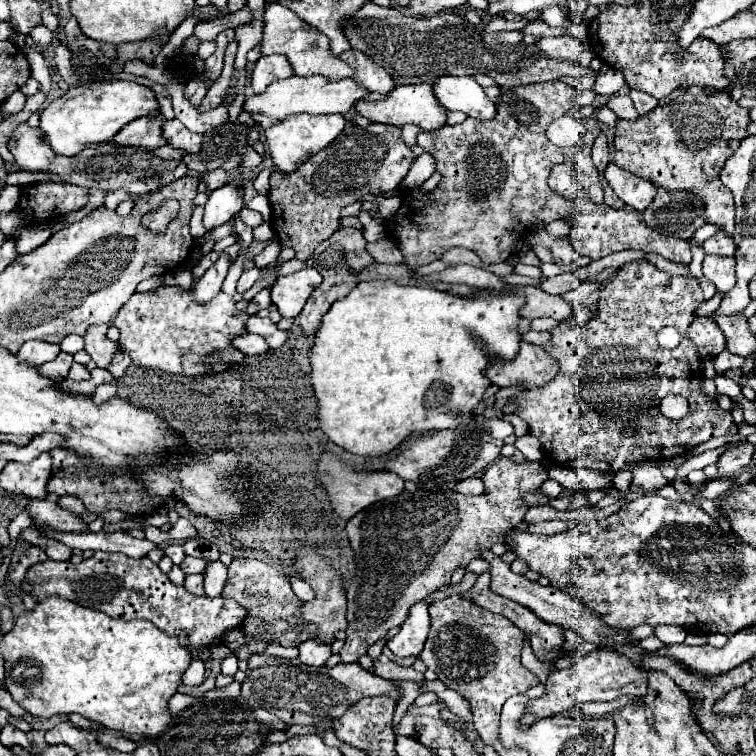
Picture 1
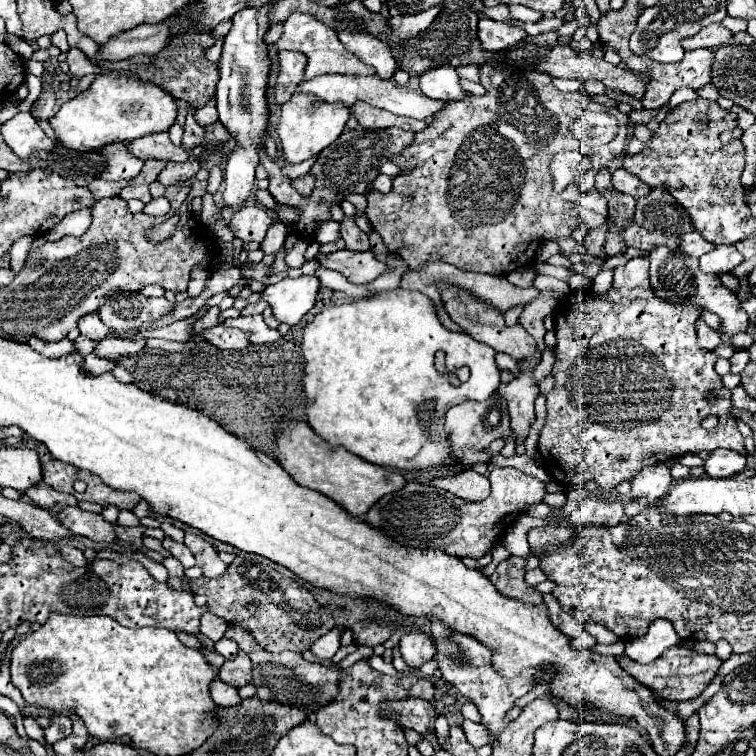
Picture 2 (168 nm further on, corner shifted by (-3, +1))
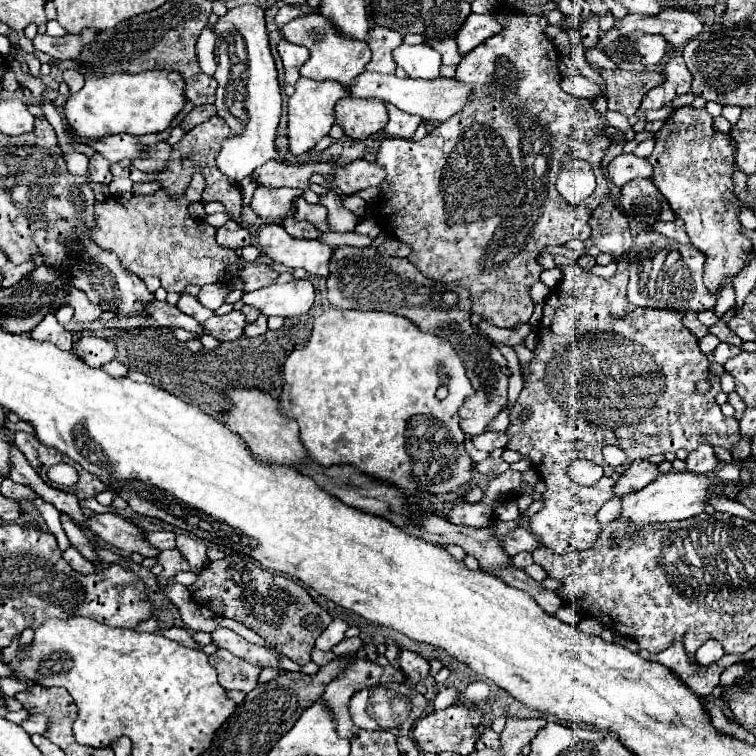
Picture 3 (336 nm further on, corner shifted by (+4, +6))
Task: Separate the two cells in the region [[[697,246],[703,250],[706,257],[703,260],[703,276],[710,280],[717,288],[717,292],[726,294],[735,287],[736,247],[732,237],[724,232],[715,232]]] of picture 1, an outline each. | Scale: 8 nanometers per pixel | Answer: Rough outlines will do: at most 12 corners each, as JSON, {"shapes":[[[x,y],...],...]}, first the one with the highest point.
{"shapes":[[[715,232],[697,246],[706,255],[734,256],[732,237]],[[706,255],[703,276],[726,294],[735,287],[736,258]]]}

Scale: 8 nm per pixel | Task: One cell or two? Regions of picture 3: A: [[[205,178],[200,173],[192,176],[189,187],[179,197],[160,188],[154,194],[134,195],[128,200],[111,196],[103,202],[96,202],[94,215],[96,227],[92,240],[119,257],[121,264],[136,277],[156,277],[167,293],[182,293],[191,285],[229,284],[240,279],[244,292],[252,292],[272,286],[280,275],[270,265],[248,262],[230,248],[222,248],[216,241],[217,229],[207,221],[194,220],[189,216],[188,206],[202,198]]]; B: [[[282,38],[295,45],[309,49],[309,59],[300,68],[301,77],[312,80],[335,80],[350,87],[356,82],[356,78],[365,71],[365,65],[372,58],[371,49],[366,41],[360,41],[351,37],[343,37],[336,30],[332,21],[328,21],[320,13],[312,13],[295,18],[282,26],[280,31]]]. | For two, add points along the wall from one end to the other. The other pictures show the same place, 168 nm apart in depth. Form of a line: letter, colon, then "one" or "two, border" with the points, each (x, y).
A: one
B: one

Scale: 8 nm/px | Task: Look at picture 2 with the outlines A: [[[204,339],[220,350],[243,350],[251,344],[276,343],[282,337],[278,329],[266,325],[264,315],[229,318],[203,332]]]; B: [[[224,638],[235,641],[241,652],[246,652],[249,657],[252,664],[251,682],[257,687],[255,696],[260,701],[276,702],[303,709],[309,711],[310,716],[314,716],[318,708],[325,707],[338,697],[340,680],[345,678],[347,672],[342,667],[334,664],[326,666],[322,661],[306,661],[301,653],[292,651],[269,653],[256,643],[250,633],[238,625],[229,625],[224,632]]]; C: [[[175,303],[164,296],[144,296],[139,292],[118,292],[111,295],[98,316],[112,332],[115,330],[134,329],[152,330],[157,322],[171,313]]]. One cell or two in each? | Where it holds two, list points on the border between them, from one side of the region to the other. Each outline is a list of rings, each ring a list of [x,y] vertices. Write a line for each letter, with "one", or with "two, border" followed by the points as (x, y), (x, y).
A: two, border (221, 323), (240, 329), (251, 343)
B: one
C: one

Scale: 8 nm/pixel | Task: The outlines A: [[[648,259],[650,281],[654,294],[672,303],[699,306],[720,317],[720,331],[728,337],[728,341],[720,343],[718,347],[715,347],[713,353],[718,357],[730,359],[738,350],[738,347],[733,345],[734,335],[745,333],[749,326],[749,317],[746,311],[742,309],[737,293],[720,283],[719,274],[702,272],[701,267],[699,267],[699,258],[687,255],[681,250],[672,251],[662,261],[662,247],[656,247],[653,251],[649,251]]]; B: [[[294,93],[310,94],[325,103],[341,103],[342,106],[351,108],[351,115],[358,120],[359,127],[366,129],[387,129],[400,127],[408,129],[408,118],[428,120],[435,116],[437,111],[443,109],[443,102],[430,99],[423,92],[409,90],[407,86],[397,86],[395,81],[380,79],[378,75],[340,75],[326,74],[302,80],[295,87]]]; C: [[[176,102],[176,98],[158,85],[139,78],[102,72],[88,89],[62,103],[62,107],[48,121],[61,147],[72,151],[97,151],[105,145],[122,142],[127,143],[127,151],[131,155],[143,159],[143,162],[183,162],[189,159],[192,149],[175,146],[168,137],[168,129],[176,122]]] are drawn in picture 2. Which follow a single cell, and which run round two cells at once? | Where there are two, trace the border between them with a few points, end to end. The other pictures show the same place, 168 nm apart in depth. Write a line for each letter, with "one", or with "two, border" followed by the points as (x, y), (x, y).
A: one
B: two, border (351, 108), (358, 100), (362, 100), (372, 106), (405, 117)
C: two, border (167, 131), (150, 132), (134, 138), (127, 144)

